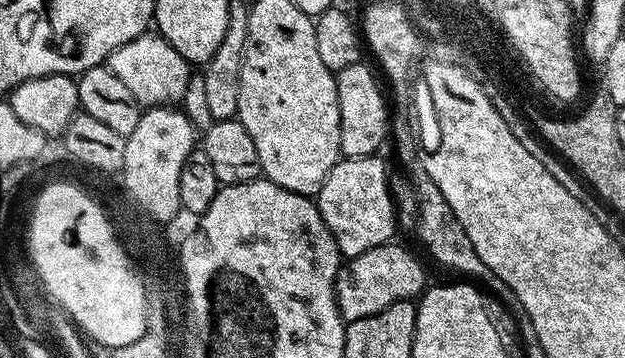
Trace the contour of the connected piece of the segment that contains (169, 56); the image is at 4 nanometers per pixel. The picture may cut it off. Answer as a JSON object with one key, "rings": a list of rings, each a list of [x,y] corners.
{"rings":[[[148,30],[142,36],[133,38],[133,42],[125,42],[113,54],[109,54],[105,66],[121,80],[122,85],[133,94],[135,101],[144,109],[156,106],[175,106],[187,92],[191,84],[192,65],[188,64],[165,38]]]}

